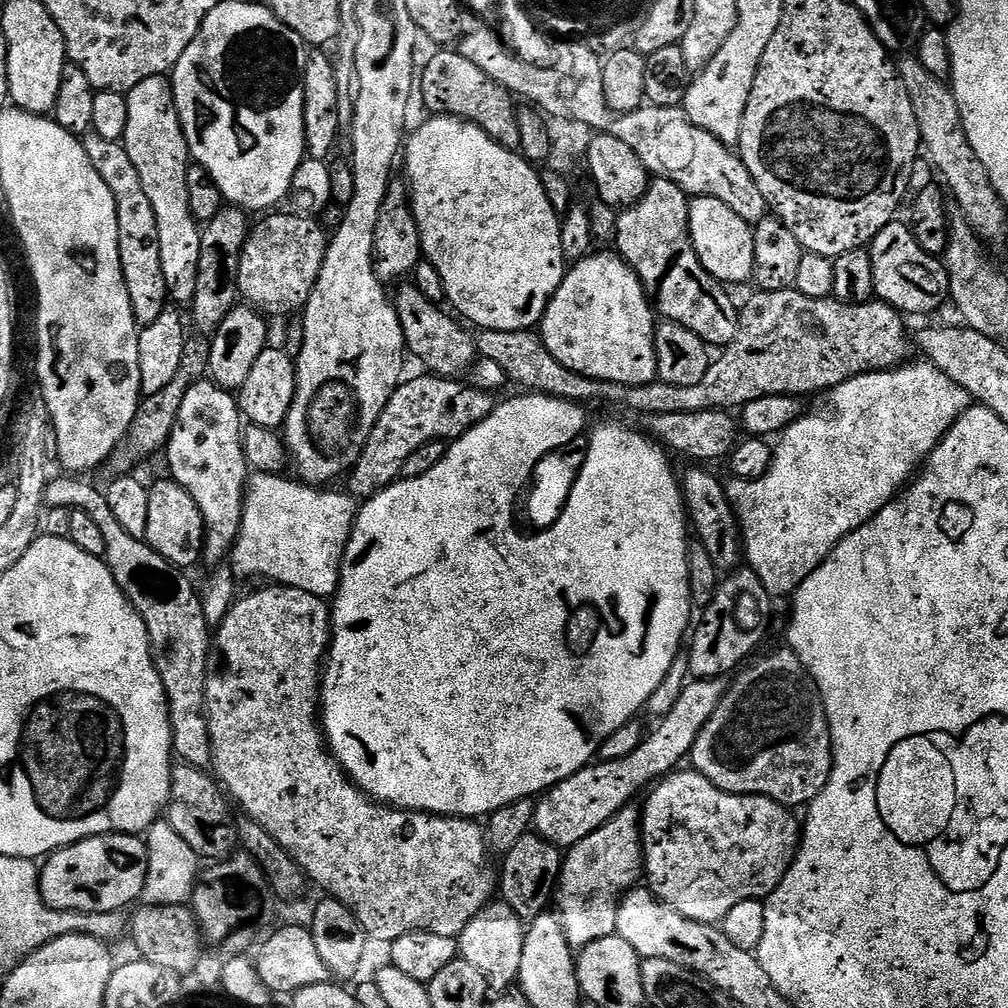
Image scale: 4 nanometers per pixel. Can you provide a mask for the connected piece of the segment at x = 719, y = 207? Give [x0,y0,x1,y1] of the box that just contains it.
[688,196,756,285]

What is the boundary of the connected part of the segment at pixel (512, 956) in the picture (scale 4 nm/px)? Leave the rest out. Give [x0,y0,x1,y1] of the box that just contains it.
[458,903,525,985]

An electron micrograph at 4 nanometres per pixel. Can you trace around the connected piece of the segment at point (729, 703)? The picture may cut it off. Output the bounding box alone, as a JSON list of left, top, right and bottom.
[690,647,832,810]

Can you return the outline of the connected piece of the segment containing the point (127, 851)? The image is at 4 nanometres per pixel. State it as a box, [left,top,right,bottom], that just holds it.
[39,833,148,913]

